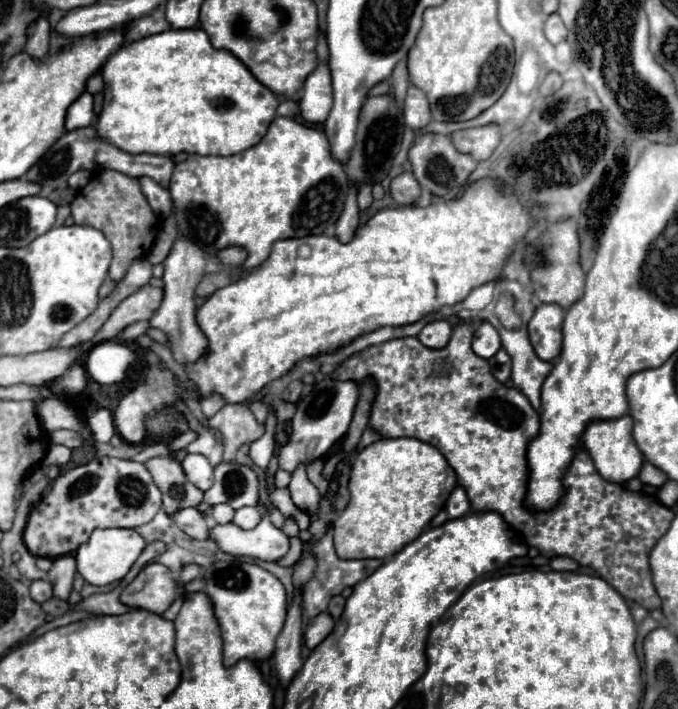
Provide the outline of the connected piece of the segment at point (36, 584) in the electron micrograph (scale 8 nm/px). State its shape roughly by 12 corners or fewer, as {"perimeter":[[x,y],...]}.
{"perimeter":[[49,581],[31,583],[31,599],[45,603],[53,597]]}

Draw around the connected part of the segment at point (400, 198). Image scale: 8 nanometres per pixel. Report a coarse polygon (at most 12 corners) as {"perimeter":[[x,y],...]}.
{"perimeter":[[411,171],[393,177],[397,205],[415,205],[421,187]]}

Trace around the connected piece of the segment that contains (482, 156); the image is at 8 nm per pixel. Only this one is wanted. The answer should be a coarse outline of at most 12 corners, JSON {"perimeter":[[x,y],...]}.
{"perimeter":[[495,123],[451,133],[461,153],[485,161],[497,149]]}

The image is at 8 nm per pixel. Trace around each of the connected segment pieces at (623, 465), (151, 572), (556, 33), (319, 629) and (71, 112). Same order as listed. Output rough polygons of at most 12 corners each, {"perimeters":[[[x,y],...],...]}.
{"perimeters":[[[631,417],[595,421],[583,447],[611,483],[639,477],[645,463]],[[149,563],[121,603],[161,615],[175,599],[175,575]],[[557,13],[547,19],[545,35],[551,43],[565,41],[567,29]],[[319,613],[305,629],[305,645],[315,649],[333,629],[333,617]],[[81,93],[67,109],[65,129],[89,127],[93,95]]]}

